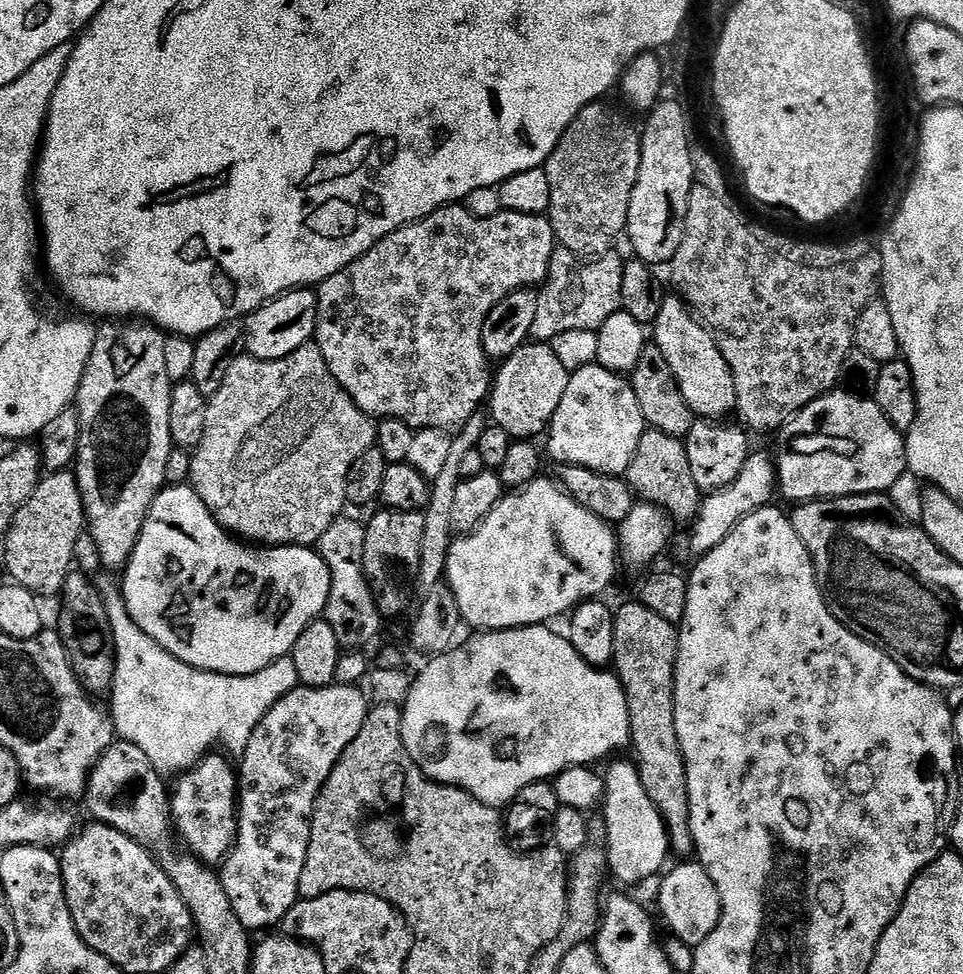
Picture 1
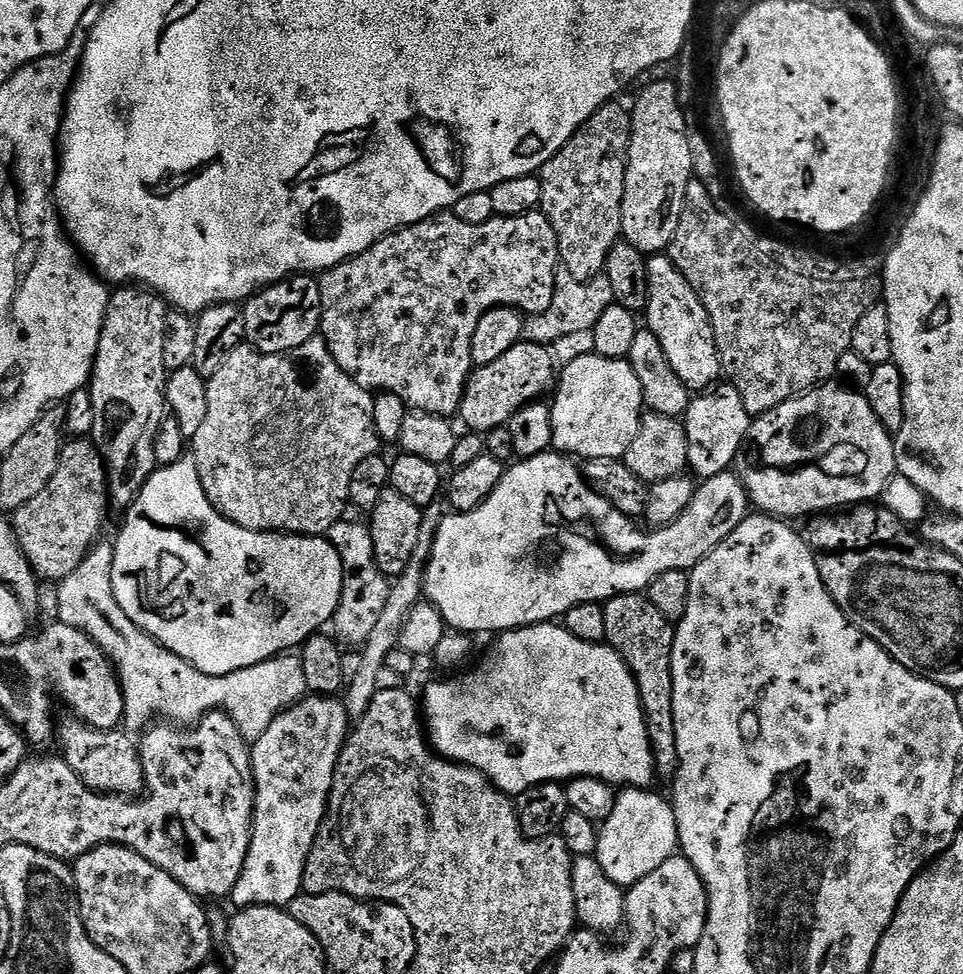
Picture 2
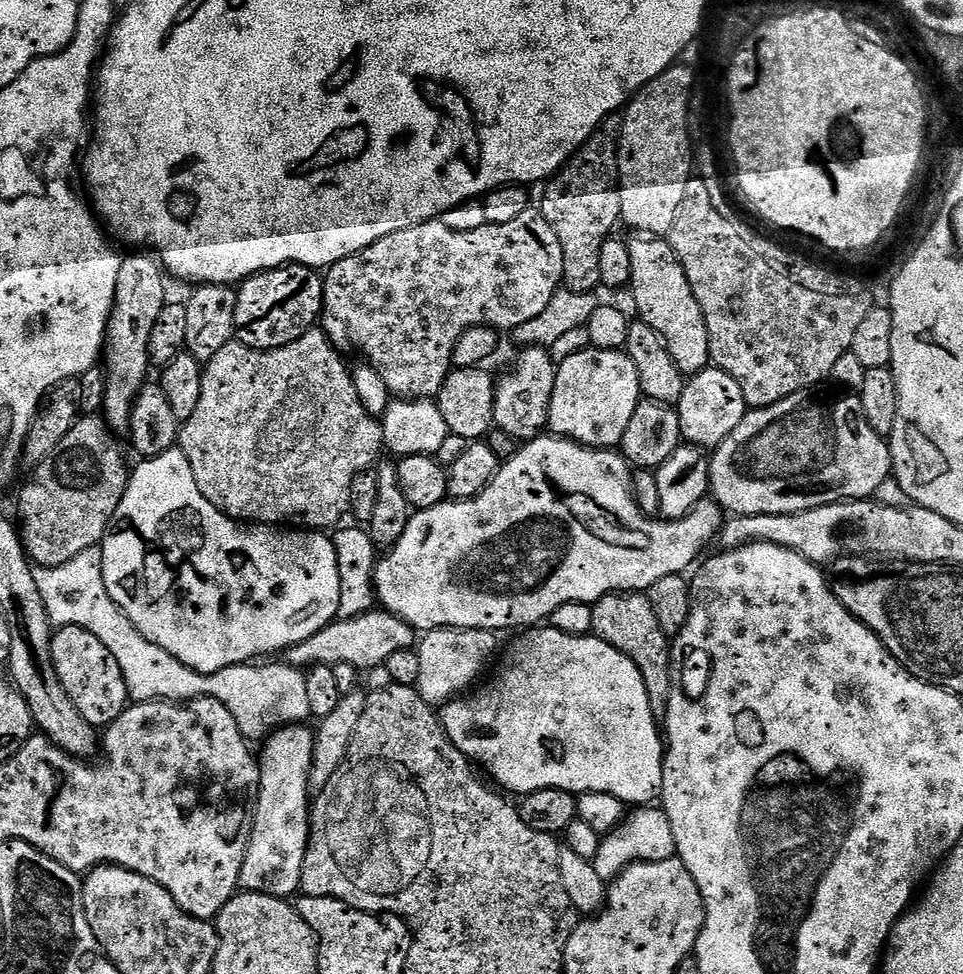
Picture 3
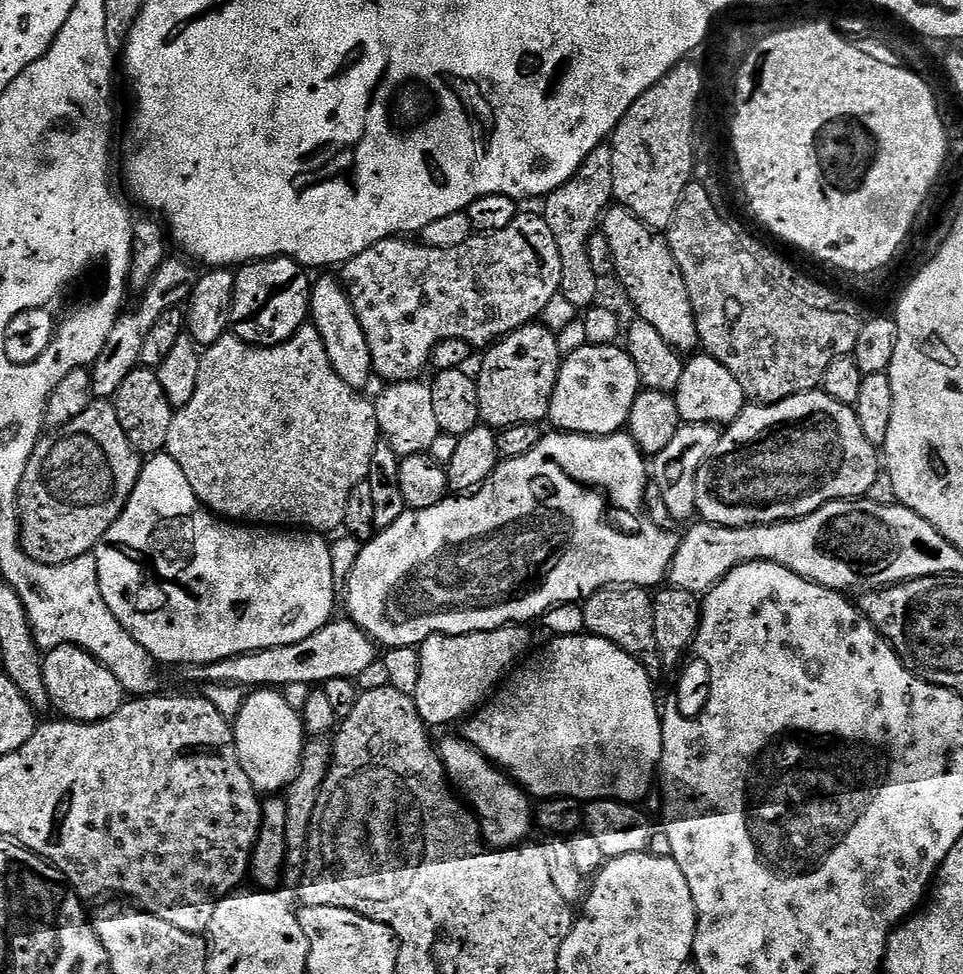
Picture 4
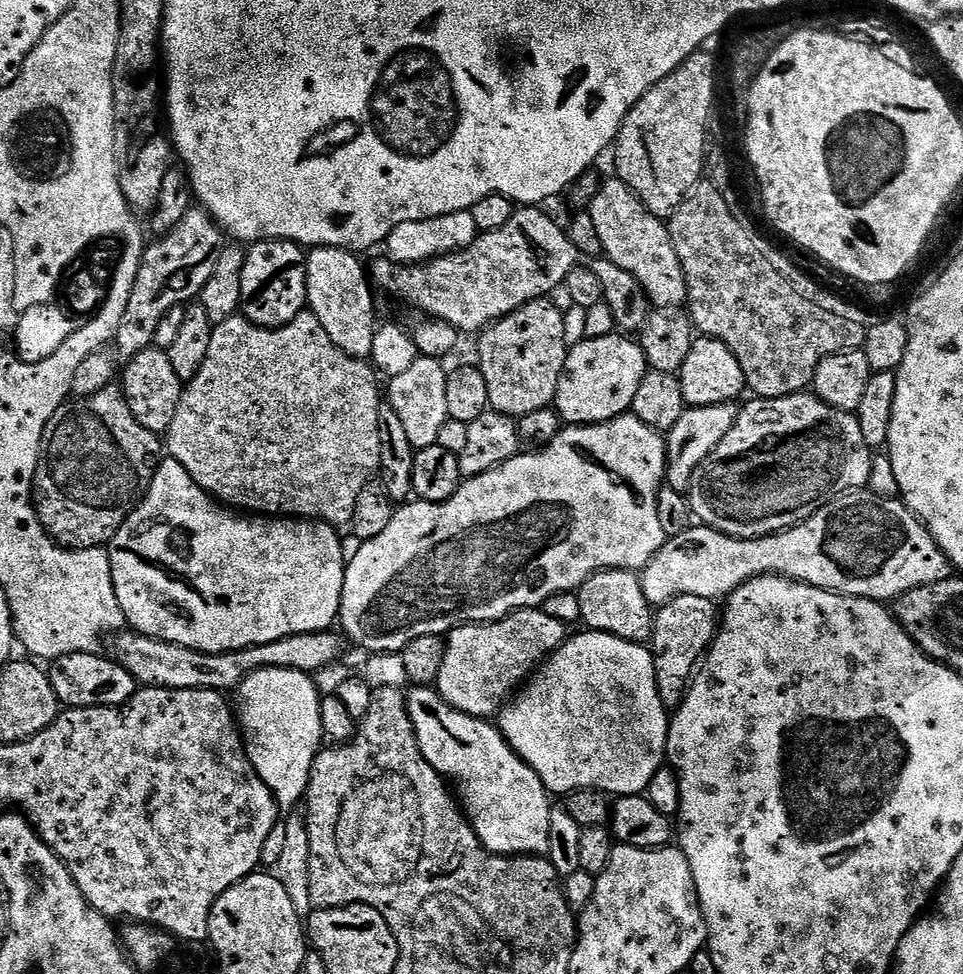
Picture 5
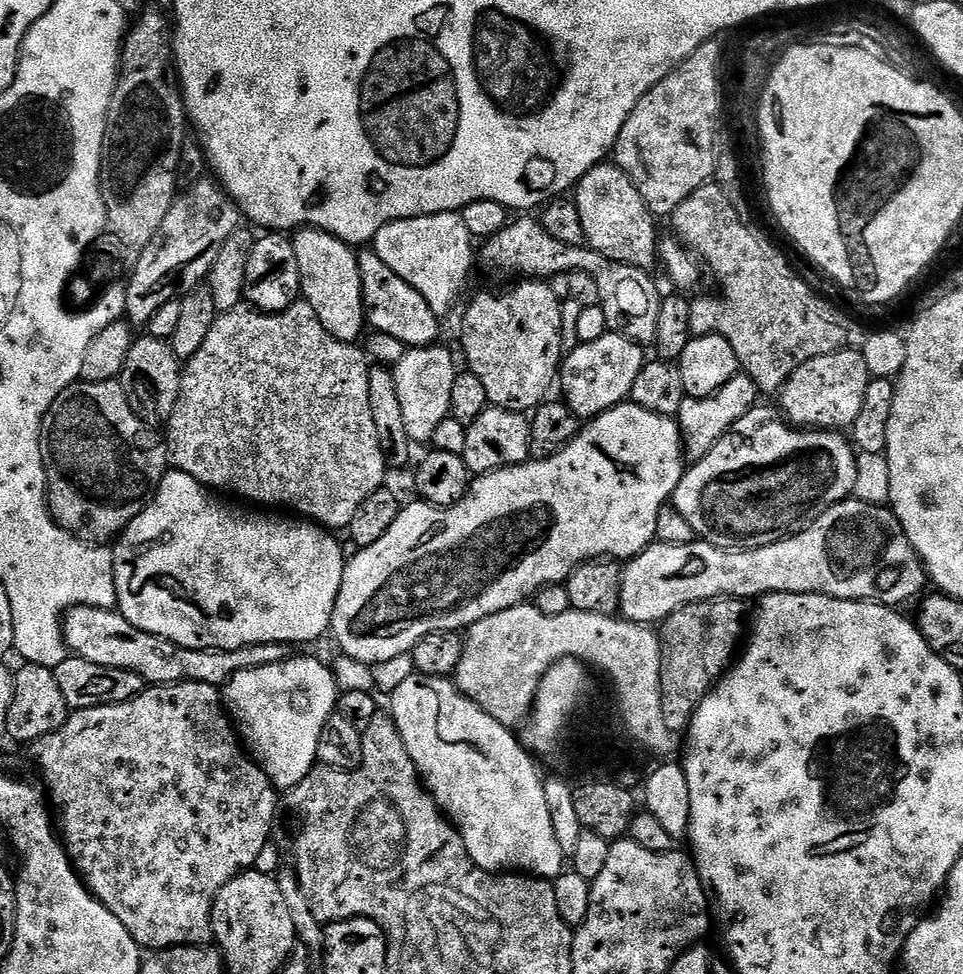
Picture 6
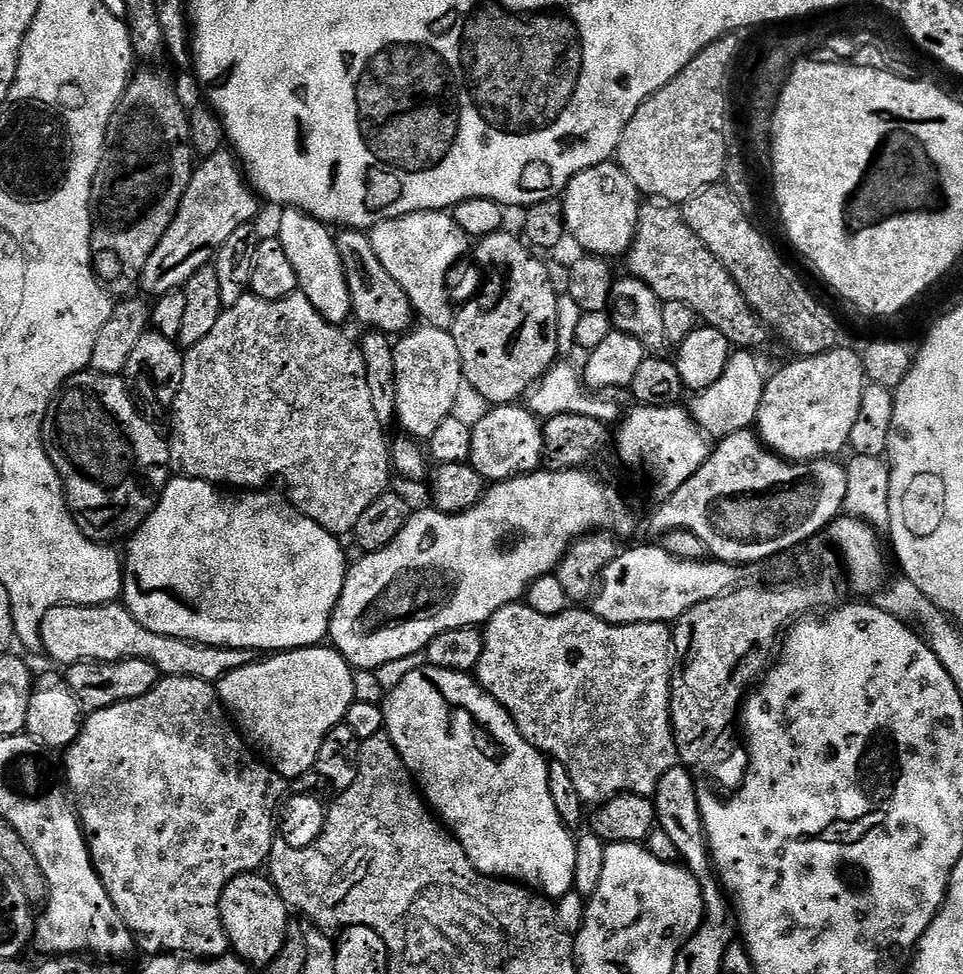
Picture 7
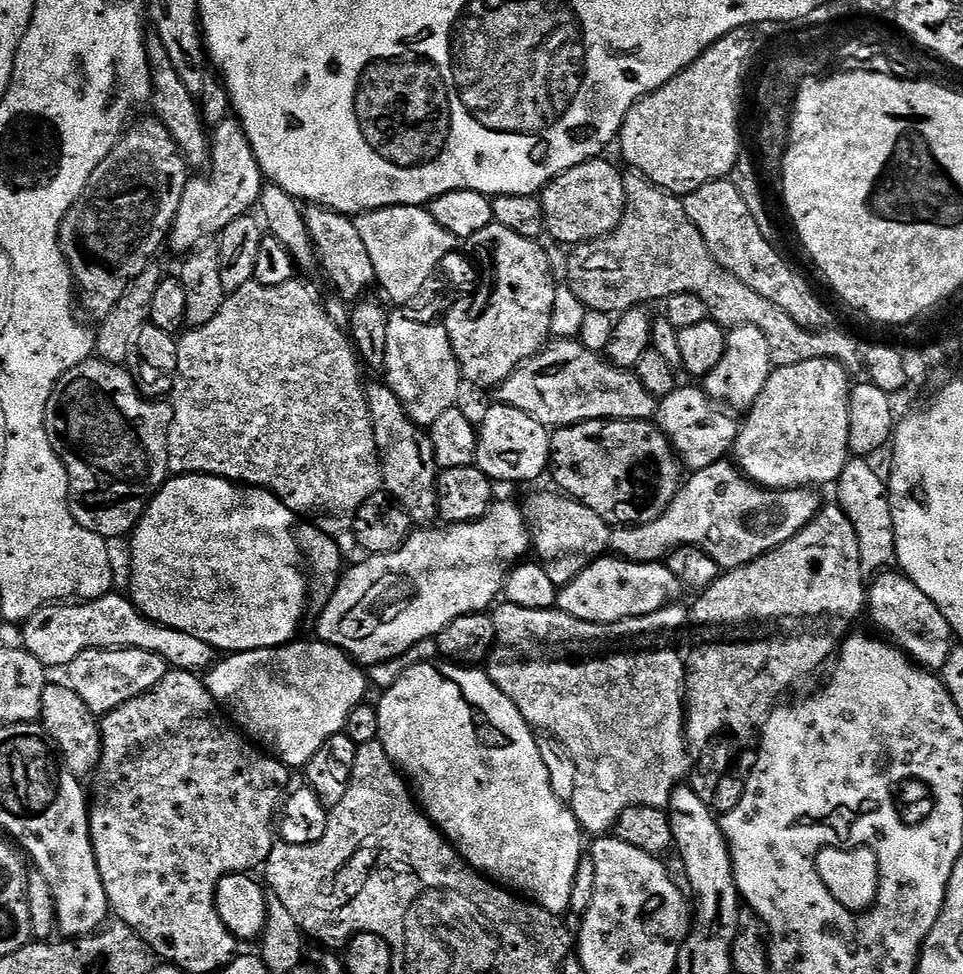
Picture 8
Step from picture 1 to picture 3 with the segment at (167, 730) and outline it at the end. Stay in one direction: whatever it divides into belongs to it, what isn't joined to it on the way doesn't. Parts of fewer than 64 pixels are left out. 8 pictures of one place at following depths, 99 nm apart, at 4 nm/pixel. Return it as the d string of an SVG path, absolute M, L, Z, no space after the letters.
M99 546L82 550L78 558L70 558L70 562L57 568L33 567L32 573L34 582L38 582L38 594L42 594L49 622L56 628L78 626L90 630L90 634L114 654L118 666L122 666L122 678L126 678L128 695L133 701L187 702L200 696L212 696L234 714L238 730L242 730L249 742L263 741L277 726L297 724L312 716L304 672L290 663L249 662L217 672L195 672L190 666L178 662L178 658L166 654L162 646L152 646L117 606L114 598L110 598L102 578L102 550Z

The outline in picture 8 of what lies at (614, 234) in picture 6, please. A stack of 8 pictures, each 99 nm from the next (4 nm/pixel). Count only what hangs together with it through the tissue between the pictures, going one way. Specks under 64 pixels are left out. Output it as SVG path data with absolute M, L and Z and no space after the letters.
M608 158L588 160L585 164L566 170L542 193L544 222L547 235L561 240L567 246L575 246L585 240L609 236L622 222L624 205L628 196L624 193L624 176Z

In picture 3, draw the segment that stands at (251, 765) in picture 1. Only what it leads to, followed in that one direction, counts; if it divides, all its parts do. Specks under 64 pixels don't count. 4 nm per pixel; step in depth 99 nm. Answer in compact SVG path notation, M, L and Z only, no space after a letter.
M304 722L297 724L285 724L277 727L263 741L264 753L259 753L258 763L260 765L260 792L256 795L256 816L252 819L252 833L248 839L248 849L246 850L246 858L242 862L242 874L240 875L240 888L245 892L257 892L258 894L266 894L273 896L279 900L292 898L300 892L300 879L302 878L302 862L306 862L306 850L308 849L308 833L310 831L310 793L308 783L312 781L312 763L316 757L316 733L309 725Z

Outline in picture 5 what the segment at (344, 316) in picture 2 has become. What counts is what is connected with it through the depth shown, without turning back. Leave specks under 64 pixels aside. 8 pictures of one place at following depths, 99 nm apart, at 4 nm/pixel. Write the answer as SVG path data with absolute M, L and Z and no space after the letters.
M520 206L513 211L510 222L493 232L480 232L470 246L448 256L438 256L423 264L397 264L383 258L370 268L370 280L377 289L389 292L396 300L417 308L425 317L441 320L454 326L461 333L479 333L496 323L503 316L526 306L535 300L548 298L556 286L562 284L572 268L577 267L578 253L571 238L563 227L561 229L546 213L536 206Z

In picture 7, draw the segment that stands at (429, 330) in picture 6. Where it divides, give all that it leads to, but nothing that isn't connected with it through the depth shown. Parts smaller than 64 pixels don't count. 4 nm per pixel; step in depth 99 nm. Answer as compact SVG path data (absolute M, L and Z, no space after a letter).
M340 230L335 233L336 244L340 248L341 260L348 276L349 290L352 294L353 317L358 318L369 329L387 334L404 334L413 327L414 309L406 290L390 278L390 274L378 262L371 239L360 230Z

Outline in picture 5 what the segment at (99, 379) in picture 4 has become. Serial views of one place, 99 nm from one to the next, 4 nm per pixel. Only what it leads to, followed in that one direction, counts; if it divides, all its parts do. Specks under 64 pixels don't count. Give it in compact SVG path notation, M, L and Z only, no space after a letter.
M192 208L174 230L145 247L130 300L116 331L114 354L121 363L128 363L153 345L154 333L167 310L189 303L190 298L199 295L226 246L223 239L223 231L216 221L203 209Z

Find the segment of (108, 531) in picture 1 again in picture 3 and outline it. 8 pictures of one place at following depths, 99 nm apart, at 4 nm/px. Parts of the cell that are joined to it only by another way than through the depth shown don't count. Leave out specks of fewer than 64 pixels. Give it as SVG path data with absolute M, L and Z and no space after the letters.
M136 250L133 256L125 255L118 270L118 286L114 290L112 313L108 319L108 330L104 334L104 351L102 360L106 365L107 388L103 404L103 415L108 418L117 416L121 422L132 415L132 403L140 389L149 379L150 330L158 322L164 305L169 303L166 281L166 269L160 257L148 250Z

